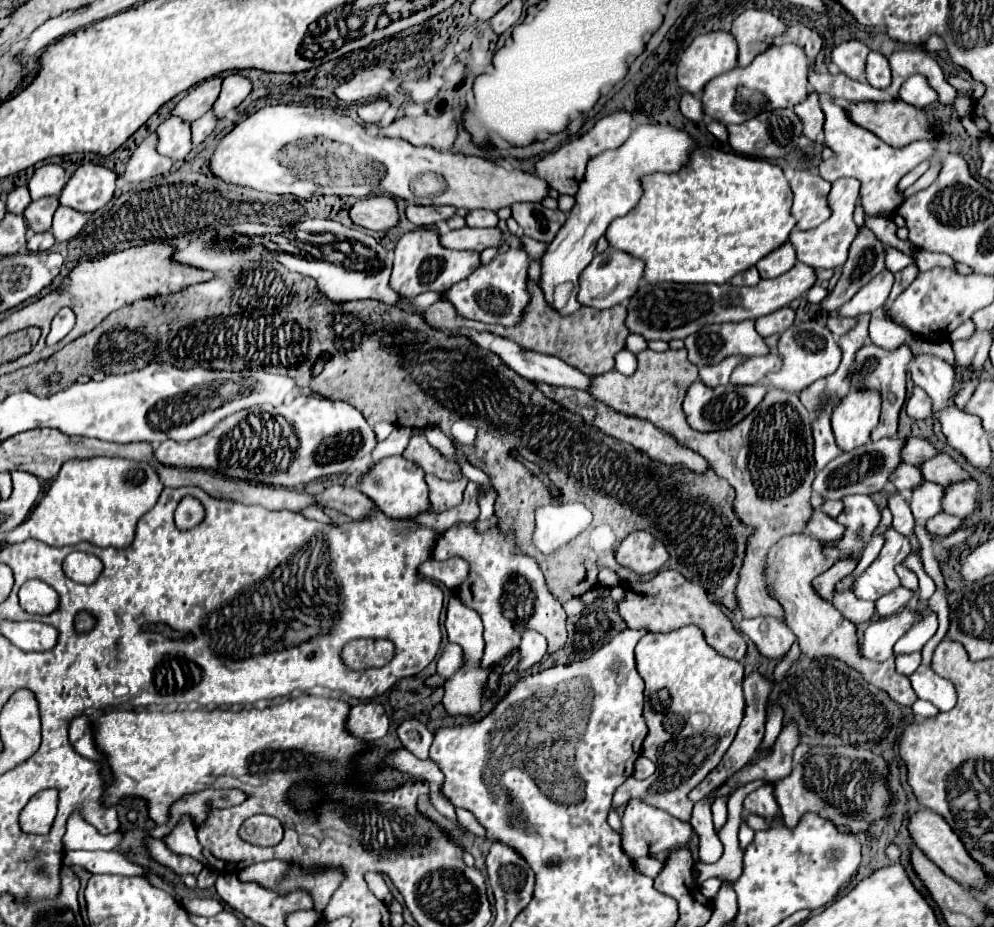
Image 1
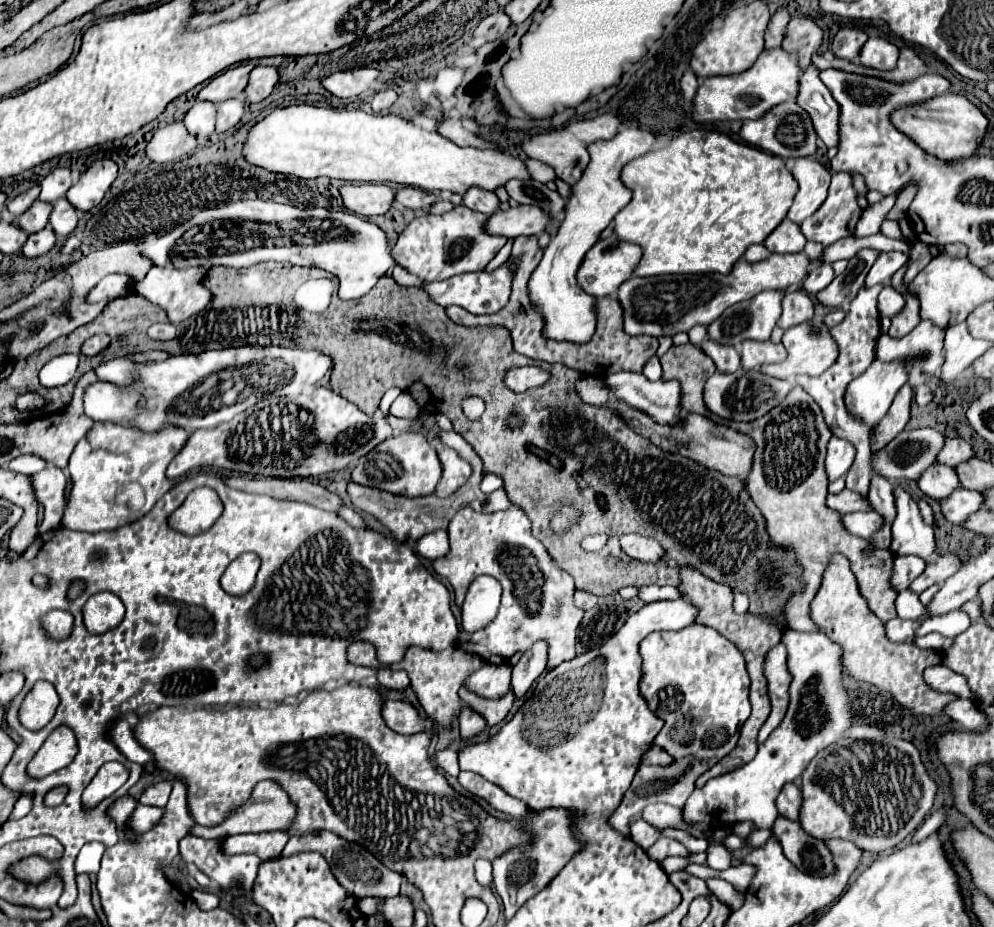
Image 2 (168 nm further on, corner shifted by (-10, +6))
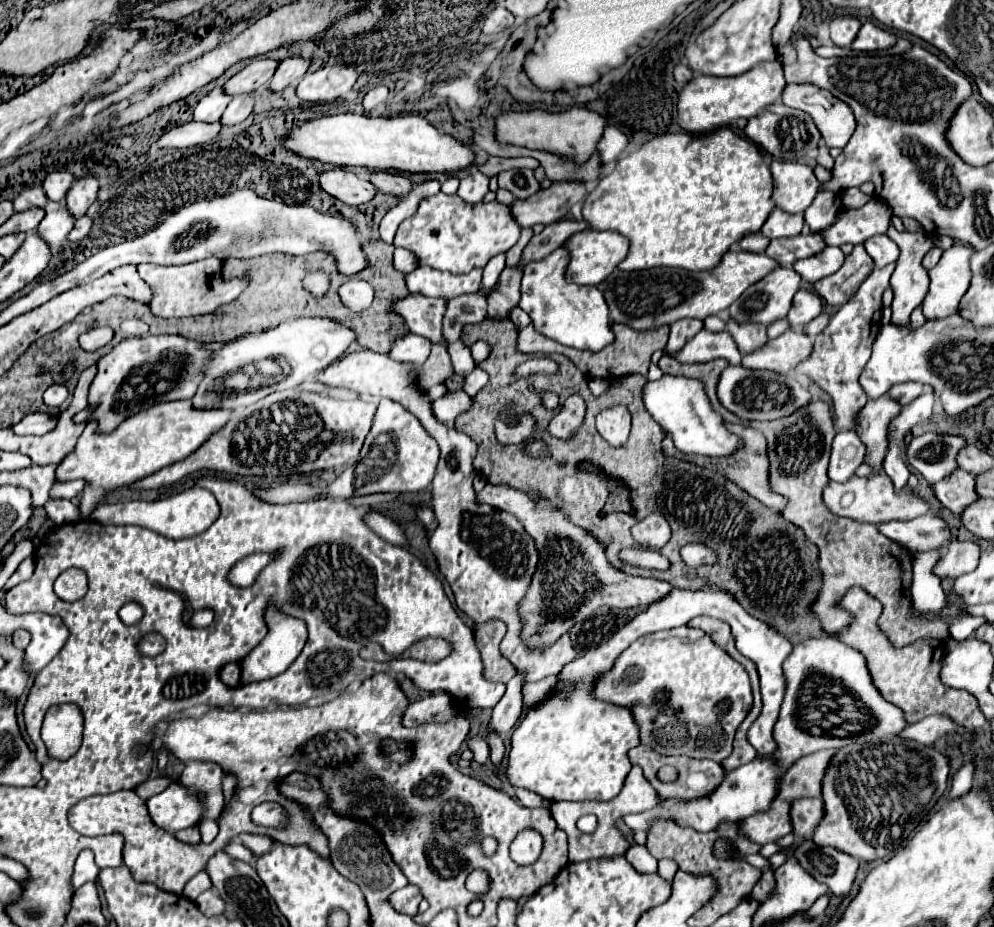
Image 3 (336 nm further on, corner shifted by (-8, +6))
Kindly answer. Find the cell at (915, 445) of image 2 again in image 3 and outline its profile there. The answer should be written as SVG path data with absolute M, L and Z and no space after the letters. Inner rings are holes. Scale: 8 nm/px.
M926 432L904 446L906 462L920 472L930 484L950 476L956 470L956 454L964 446L964 438Z

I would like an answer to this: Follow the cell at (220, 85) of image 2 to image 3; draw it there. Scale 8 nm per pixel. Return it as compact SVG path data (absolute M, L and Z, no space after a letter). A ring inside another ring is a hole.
M256 58L256 60L252 60L248 66L244 66L238 74L234 74L230 80L226 80L226 84L222 86L222 90L224 90L224 94L228 94L228 96L254 92L256 88L264 86L264 84L272 78L276 66L278 66L278 60Z

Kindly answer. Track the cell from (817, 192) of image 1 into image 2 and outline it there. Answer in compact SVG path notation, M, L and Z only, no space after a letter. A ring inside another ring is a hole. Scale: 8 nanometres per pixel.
M798 158L794 162L792 176L798 182L798 192L786 218L800 224L804 218L814 214L814 210L818 210L818 206L822 206L822 202L826 200L830 172L812 158Z

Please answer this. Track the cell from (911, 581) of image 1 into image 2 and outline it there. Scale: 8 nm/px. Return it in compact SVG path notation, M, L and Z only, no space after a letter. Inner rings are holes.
M894 486L896 498L896 520L892 524L890 550L896 556L914 554L922 560L930 560L934 554L934 530L922 520L916 502L902 486Z

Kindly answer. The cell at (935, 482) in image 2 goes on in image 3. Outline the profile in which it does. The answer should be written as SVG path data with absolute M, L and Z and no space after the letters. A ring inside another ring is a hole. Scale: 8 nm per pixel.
M954 470L954 474L950 474L948 478L932 484L932 490L940 504L954 514L960 514L978 498L978 494L974 492L974 474L964 470Z

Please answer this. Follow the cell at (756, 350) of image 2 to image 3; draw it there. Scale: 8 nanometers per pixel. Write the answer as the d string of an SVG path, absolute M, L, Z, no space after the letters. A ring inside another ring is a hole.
M728 320L728 328L742 354L752 354L752 350L760 350L760 346L768 342L766 328L760 324L736 324Z

